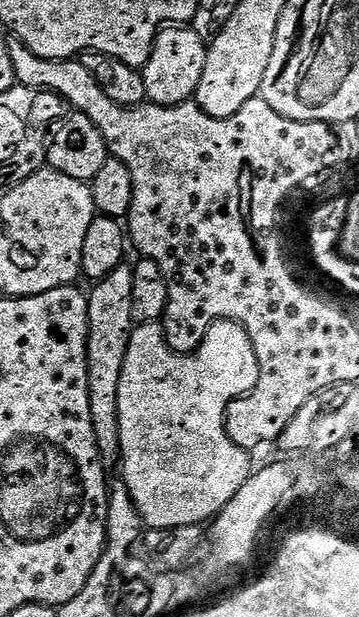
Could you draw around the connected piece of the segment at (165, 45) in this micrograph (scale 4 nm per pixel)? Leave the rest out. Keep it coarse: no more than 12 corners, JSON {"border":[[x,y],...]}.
{"border":[[188,24],[153,40],[143,87],[154,105],[197,96],[206,38]]}

